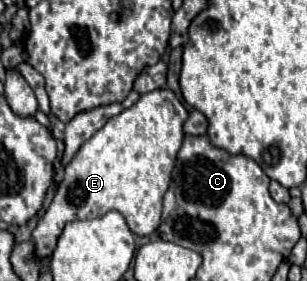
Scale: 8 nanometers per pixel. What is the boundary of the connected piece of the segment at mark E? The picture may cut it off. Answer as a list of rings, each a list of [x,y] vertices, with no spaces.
[[[159,88],[141,94],[131,108],[109,118],[65,168],[65,178],[57,186],[51,206],[31,234],[35,256],[43,260],[53,252],[57,234],[65,222],[99,218],[109,210],[121,212],[133,234],[153,234],[161,224],[161,202],[171,182],[171,170],[183,142],[183,122],[187,116],[189,112],[177,96],[169,88]]]

